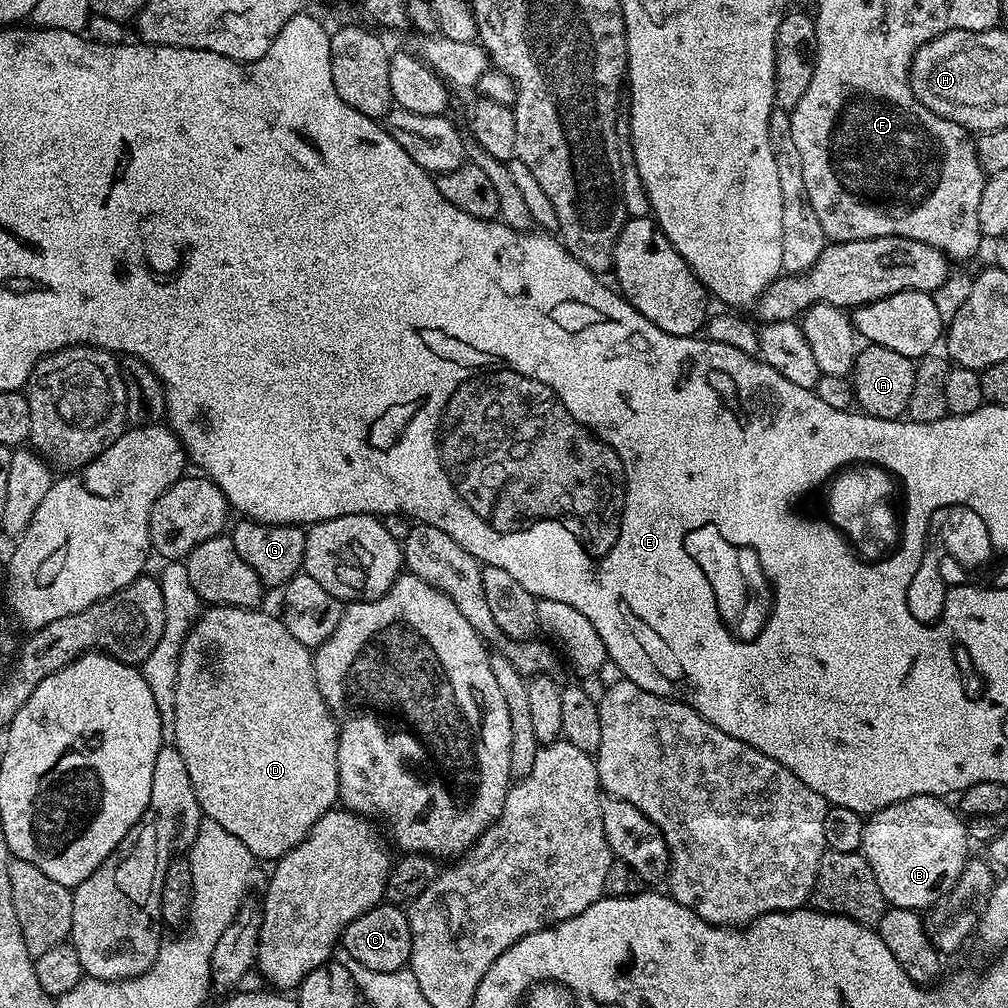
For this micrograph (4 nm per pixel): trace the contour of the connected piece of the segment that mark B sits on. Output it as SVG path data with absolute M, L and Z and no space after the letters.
M911 796L902 802L879 808L864 820L859 851L866 858L870 870L874 870L874 878L878 878L878 890L882 890L885 901L891 907L931 909L947 892L954 890L964 865L968 863L970 837L965 821L958 815L955 807L947 808L944 804L947 803L938 796Z

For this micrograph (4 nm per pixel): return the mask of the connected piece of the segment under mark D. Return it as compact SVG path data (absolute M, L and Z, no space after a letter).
M213 604L205 607L196 617L196 623L192 625L192 629L184 639L178 662L178 686L174 686L174 746L186 762L186 770L190 774L190 782L194 786L194 794L198 798L201 813L207 819L218 822L222 830L234 834L234 838L238 838L238 842L242 842L242 846L246 846L246 850L250 850L253 857L260 859L261 856L264 860L275 862L294 846L298 846L298 842L308 837L314 822L318 822L322 814L333 811L337 803L340 794L338 782L340 730L336 719L332 717L332 711L328 709L318 690L312 665L313 649L298 642L279 615L271 616L264 611Z

